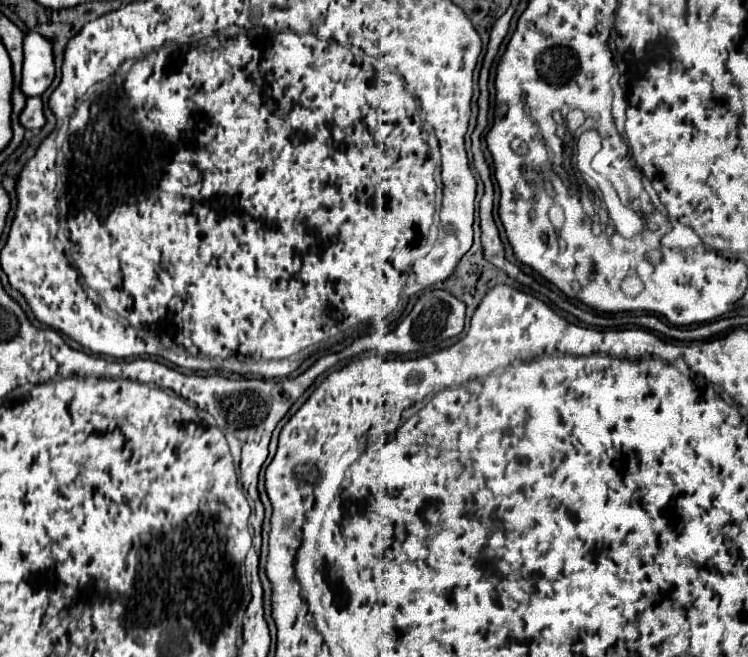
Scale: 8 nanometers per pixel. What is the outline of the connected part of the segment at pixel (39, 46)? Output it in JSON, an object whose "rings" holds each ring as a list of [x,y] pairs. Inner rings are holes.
{"rings":[[[27,33],[25,41],[25,61],[23,61],[23,81],[21,91],[29,97],[43,95],[55,79],[55,57],[53,45],[45,41],[39,33]]]}

